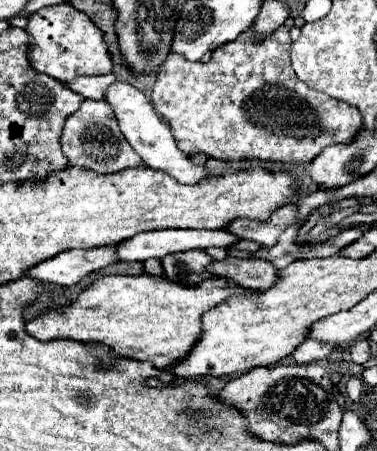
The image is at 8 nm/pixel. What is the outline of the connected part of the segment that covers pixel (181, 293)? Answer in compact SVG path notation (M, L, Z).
M154 275L100 277L94 285L82 291L80 299L70 307L44 311L38 319L28 321L26 331L38 341L70 337L86 339L88 343L102 343L116 355L150 361L158 369L172 371L172 367L200 341L202 315L224 303L228 297L242 293L244 289L230 279L206 279L196 287L186 287Z

